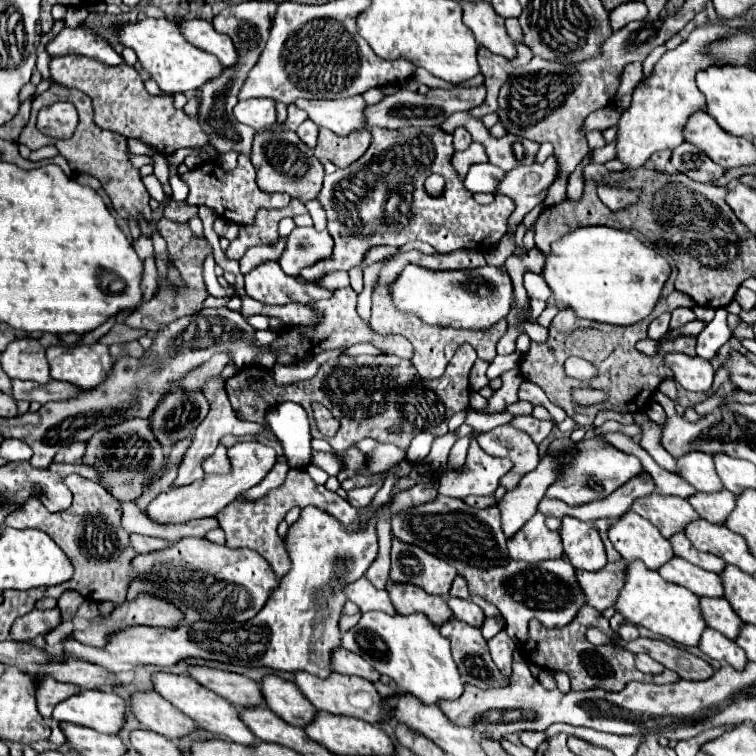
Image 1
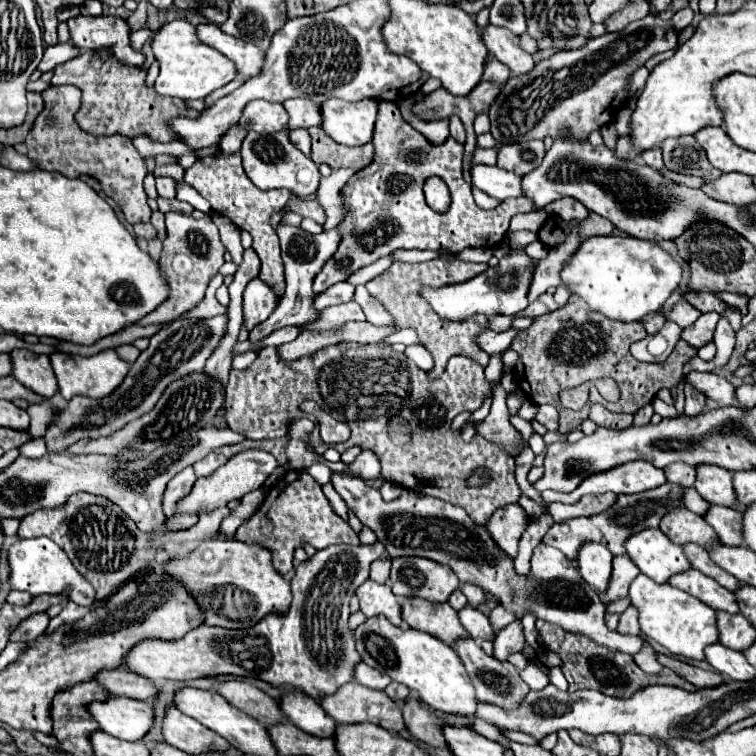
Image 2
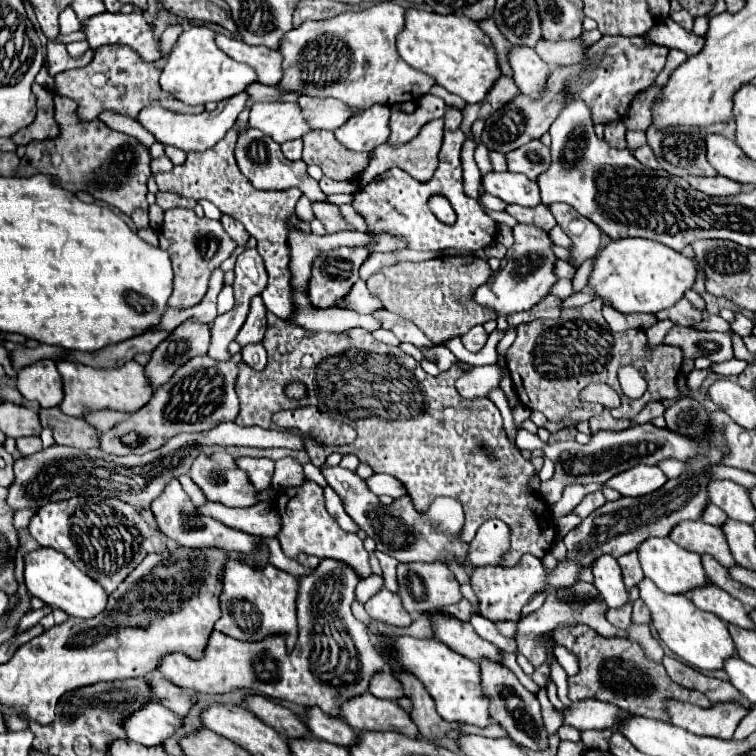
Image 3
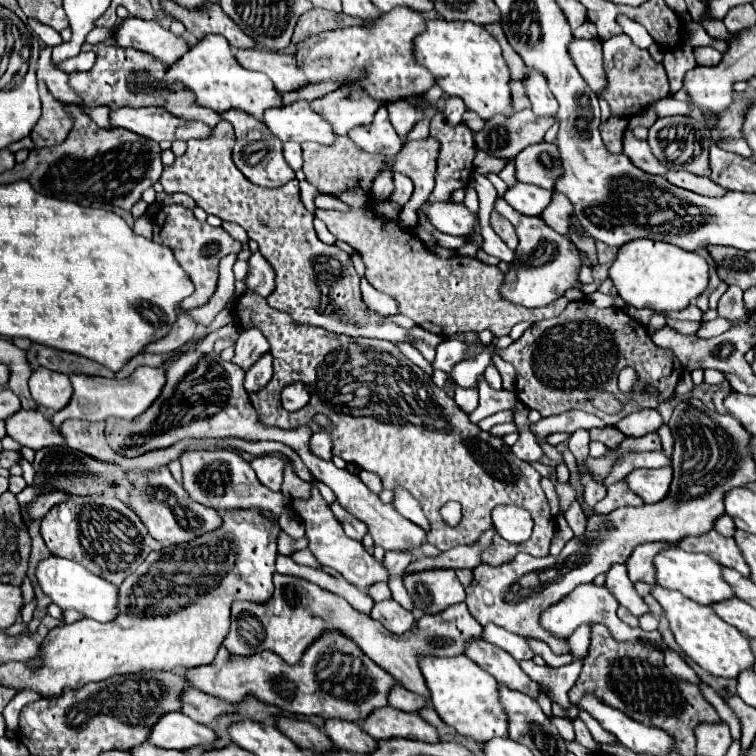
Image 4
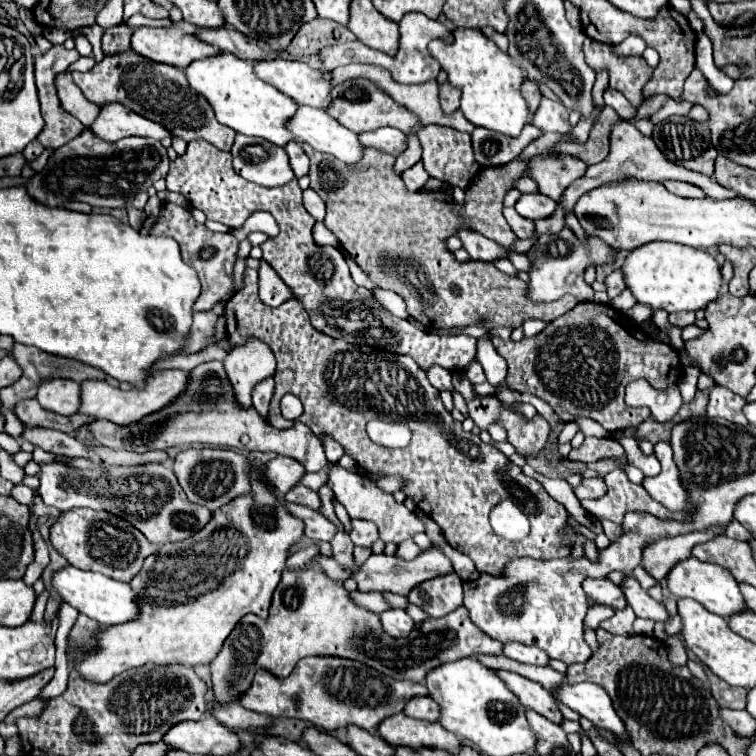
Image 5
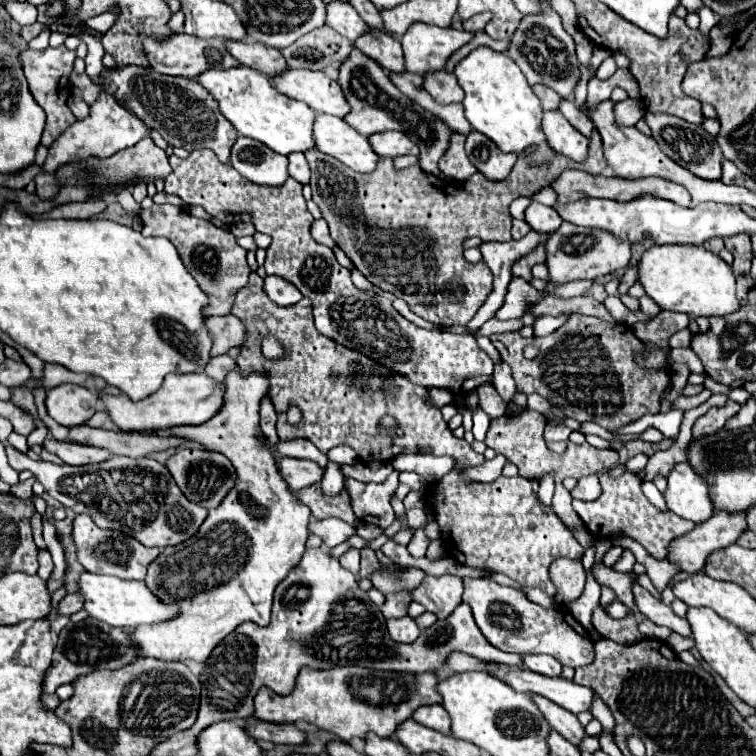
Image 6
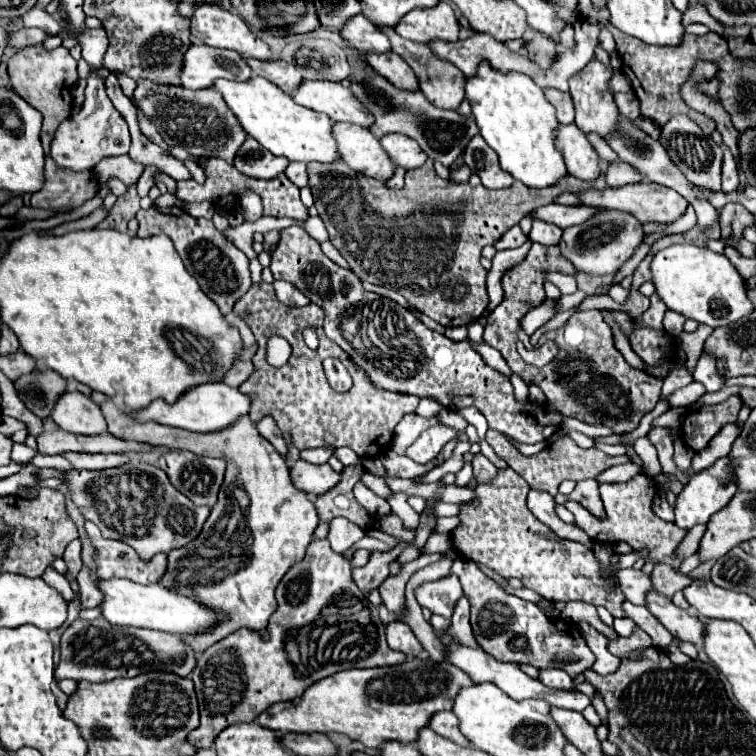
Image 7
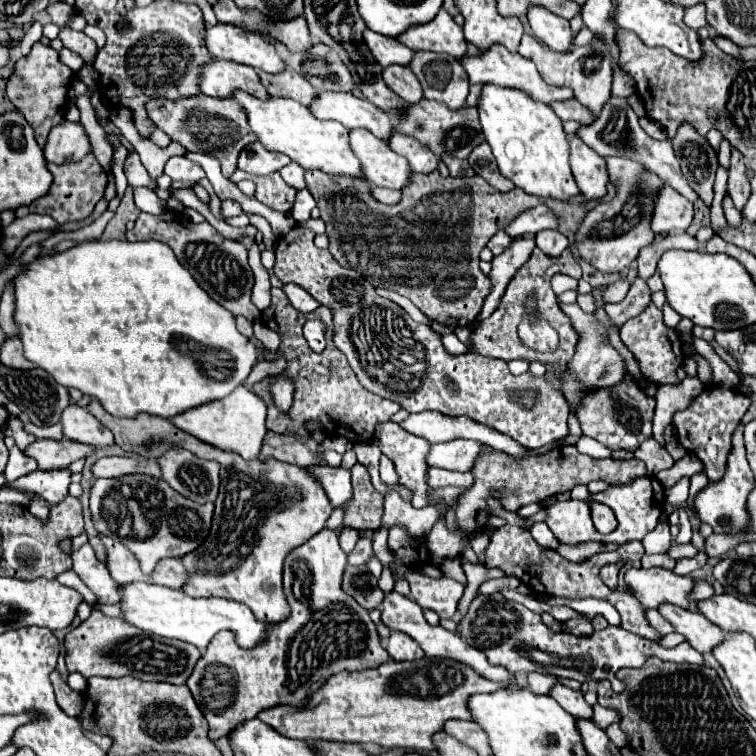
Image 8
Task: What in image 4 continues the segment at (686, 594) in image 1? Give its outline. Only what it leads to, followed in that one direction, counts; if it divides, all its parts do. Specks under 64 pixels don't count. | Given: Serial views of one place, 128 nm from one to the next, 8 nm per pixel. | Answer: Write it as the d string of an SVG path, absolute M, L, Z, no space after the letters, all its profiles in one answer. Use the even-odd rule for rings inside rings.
M660 586L652 588L652 596L664 608L664 612L670 620L670 628L676 636L676 642L680 644L684 654L688 658L692 658L698 666L712 672L714 676L724 676L724 678L738 678L740 672L750 670L754 666L754 654L752 654L748 636L744 636L736 628L728 626L722 618L716 616L716 612L710 606L696 604L694 600L686 598L684 594L672 592L672 590L666 590Z

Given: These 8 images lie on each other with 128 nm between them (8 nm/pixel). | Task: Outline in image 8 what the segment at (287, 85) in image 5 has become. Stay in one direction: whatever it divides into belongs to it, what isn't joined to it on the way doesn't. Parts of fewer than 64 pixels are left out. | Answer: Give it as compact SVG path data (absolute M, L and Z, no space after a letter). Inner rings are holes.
M322 92L310 106L320 120L336 120L346 128L366 128L380 140L388 140L396 120L384 110L370 104L366 98L356 98L346 92Z

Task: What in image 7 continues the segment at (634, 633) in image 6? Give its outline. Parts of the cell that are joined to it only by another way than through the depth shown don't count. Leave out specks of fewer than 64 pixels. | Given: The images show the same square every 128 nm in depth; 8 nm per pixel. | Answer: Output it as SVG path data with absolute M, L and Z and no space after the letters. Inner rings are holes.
M568 602L560 616L564 620L572 620L572 622L588 622L598 632L602 632L608 640L618 638L618 634L610 626L606 626L604 622L600 622L600 618L596 614L596 606L590 606L590 604L584 604L584 602Z

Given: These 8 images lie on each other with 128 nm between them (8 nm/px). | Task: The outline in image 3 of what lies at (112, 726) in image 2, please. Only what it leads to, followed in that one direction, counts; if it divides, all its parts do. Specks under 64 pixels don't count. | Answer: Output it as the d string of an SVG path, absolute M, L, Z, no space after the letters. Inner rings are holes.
M152 702L146 708L140 708L136 716L130 716L124 722L124 730L130 740L144 746L162 746L178 728L182 728L182 718L168 710L166 706Z

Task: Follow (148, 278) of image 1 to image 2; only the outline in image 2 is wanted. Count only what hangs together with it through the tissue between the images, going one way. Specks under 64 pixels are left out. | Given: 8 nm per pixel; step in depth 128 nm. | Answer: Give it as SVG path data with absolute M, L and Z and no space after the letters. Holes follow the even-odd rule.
M152 238L152 240L138 240L138 246L148 252L154 260L160 258L160 252L162 252L162 242L158 238Z

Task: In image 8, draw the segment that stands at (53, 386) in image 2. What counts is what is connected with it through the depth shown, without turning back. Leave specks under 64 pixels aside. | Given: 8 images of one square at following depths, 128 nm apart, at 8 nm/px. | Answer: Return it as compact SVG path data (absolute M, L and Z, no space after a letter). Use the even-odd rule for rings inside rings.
M70 404L64 410L62 428L68 440L80 442L80 444L90 444L100 448L114 444L112 432L108 432L108 428L104 428L86 408L80 408L74 404Z

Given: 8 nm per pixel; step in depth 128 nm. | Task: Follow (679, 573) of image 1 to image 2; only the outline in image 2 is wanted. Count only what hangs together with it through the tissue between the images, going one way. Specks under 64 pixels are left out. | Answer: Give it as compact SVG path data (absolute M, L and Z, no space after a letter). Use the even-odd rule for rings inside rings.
M694 570L692 572L682 572L680 576L672 576L672 586L688 592L690 596L702 600L704 604L708 604L714 610L724 610L728 614L738 614L738 602L734 598L734 594L726 588L722 588L720 584L716 584L712 578L704 576L702 572Z

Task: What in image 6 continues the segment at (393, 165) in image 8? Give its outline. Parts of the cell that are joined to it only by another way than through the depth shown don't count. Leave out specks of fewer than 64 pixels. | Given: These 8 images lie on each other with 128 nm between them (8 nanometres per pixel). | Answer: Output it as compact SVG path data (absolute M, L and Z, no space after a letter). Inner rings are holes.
M318 114L314 124L316 146L320 152L338 158L354 172L374 172L378 154L368 144L368 136L356 132L342 118Z

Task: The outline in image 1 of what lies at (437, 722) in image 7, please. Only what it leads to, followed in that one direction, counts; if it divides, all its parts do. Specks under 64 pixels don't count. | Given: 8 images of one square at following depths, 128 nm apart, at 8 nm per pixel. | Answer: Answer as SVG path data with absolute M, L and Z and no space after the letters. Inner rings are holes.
M338 648L332 654L332 668L338 674L358 676L358 678L364 678L368 682L378 682L380 680L380 674L366 660L362 660L360 656L356 656L354 652L348 652L344 648Z

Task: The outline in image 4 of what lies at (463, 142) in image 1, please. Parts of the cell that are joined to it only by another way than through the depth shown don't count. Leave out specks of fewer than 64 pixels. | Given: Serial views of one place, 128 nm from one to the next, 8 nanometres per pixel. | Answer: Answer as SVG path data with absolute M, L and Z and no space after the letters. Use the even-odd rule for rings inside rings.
M448 96L446 98L446 108L444 108L444 118L450 126L456 126L460 124L462 120L462 114L466 112L464 108L464 102L458 98L458 96Z

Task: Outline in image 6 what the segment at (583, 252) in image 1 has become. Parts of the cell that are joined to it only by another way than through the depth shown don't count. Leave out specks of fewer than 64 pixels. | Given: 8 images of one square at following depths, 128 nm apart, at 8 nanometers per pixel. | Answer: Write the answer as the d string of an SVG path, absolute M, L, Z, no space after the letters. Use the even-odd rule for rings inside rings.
M652 246L644 252L640 264L640 284L646 294L662 308L672 312L684 312L690 318L698 316L726 316L740 308L736 298L736 278L732 268L716 254L702 246Z

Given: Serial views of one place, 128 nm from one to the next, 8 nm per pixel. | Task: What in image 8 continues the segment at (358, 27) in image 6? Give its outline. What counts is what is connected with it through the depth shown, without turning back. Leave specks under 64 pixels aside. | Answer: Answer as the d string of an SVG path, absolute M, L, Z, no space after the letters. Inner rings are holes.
M370 30L364 32L364 40L366 40L372 56L376 58L376 62L382 68L388 68L392 64L410 66L414 52L410 48L404 48L404 44L400 44L398 40L388 40L386 36L380 36Z

